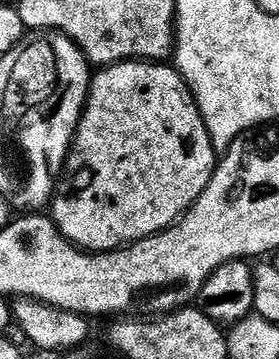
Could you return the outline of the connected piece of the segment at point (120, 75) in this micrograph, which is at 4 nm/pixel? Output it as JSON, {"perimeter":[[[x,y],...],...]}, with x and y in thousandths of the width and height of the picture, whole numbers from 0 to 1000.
{"perimeter":[[[577,173],[398,178],[330,214],[254,421],[229,448],[233,493],[222,501],[215,493],[183,560],[190,621],[251,680],[272,680],[294,696],[333,708],[398,702],[523,657],[552,657],[559,646],[588,646],[577,568],[649,568],[649,390],[634,390],[620,334],[577,312],[577,279],[391,279],[391,256],[405,256],[405,245],[448,245],[448,234],[477,234],[477,245],[559,240],[620,256],[642,284],[685,279],[645,201],[631,187],[591,184]]]}

